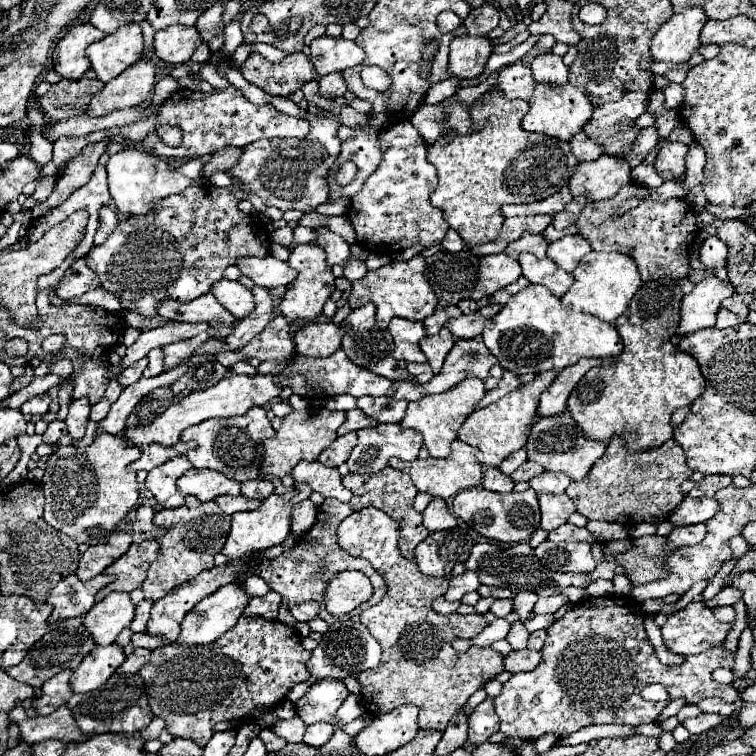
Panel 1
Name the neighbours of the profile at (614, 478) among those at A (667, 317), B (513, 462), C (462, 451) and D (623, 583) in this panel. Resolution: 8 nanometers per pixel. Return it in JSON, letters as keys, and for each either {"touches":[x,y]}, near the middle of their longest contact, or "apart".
{"A":{"touches":[638,450]},"B":"apart","C":"apart","D":"apart"}

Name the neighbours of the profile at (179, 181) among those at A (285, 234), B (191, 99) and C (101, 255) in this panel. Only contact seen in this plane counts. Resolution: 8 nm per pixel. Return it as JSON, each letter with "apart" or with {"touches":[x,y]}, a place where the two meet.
{"A":"apart","B":{"touches":[148,151]},"C":{"touches":[166,196]}}

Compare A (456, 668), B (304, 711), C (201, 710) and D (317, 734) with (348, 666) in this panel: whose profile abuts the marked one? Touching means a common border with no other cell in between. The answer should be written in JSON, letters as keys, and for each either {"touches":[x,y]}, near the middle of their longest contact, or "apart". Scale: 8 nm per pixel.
{"A":{"touches":[377,642]},"B":{"touches":[330,678]},"C":{"touches":[306,666]},"D":"apart"}

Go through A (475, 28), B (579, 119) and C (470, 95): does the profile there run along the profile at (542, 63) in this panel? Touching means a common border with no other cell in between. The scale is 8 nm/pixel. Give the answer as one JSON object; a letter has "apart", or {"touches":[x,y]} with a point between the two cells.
{"A":"apart","B":{"touches":[551,83]},"C":"apart"}

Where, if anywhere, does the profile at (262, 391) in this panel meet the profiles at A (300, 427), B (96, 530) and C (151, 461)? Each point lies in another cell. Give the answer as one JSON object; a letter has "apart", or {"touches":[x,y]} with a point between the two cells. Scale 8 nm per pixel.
{"A":"apart","B":{"touches":[128,442]},"C":{"touches":[157,442]}}

